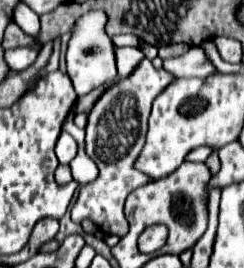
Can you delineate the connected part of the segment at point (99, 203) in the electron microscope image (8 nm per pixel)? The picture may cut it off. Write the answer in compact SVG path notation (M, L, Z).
M144 58L128 78L116 80L96 100L96 104L88 112L84 148L86 148L86 154L98 166L98 178L90 184L80 186L78 190L78 200L72 206L72 220L76 224L80 224L82 220L92 220L104 234L126 236L128 232L128 220L124 216L126 196L150 180L148 176L144 176L142 172L134 168L134 162L146 144L150 106L154 98L172 80L174 78L166 70L156 70L152 62Z

